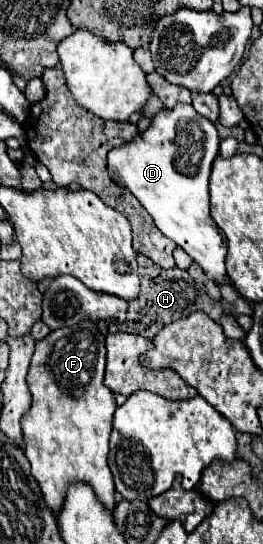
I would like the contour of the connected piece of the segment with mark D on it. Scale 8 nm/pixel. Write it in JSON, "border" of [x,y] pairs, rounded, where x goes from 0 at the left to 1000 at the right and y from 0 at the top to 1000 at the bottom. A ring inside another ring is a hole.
{"border":[[[722,191],[707,195],[662,195],[662,202],[616,202],[616,210],[593,210],[570,221],[570,235],[532,243],[494,265],[441,268],[411,279],[411,313],[433,324],[433,335],[487,346],[532,375],[563,386],[563,393],[586,401],[586,412],[601,423],[662,441],[722,474],[760,485],[783,496],[783,507],[821,518],[859,518],[859,434],[821,415],[821,408],[798,397],[798,371],[791,371],[791,331],[798,331],[798,309],[814,290],[829,287],[829,265],[837,250],[821,232],[760,213]]]}

